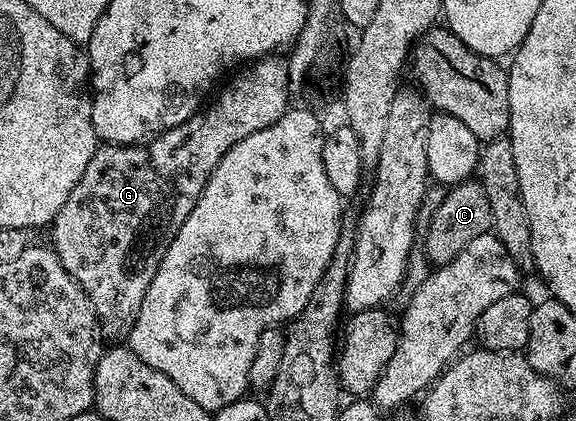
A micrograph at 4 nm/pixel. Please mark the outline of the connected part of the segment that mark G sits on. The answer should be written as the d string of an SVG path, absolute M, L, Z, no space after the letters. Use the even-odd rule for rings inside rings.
M279 57L256 59L246 69L240 70L240 75L220 93L216 103L208 102L193 117L156 138L150 144L151 155L143 145L103 143L96 147L93 161L89 161L85 173L81 173L81 181L77 181L73 193L69 193L69 201L61 205L57 217L49 225L49 243L55 256L87 294L108 340L123 341L130 336L137 313L141 313L141 301L145 301L149 281L153 281L173 237L181 225L185 225L185 217L193 213L193 205L197 205L221 157L225 157L237 141L245 141L249 133L273 125L288 111L287 91L291 83L287 63L275 58Z

